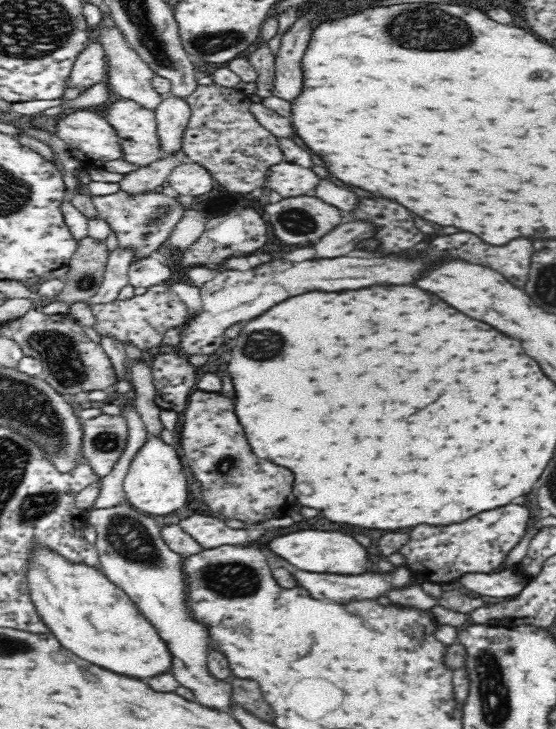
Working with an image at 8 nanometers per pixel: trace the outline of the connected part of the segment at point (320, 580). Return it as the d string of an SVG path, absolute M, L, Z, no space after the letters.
M398 566L394 572L388 574L380 574L380 572L366 572L366 574L358 574L358 576L342 576L342 574L314 574L314 572L302 572L298 570L296 574L296 582L300 586L304 586L314 598L330 598L334 602L340 604L348 604L354 600L374 600L380 596L386 596L392 588L404 588L404 586L412 586L418 584L414 580L414 576L410 574L410 570Z

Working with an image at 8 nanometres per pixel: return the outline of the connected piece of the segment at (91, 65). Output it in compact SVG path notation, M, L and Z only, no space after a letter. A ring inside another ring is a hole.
M93 35L88 46L78 54L65 86L82 92L98 82L107 82L107 60L103 46Z

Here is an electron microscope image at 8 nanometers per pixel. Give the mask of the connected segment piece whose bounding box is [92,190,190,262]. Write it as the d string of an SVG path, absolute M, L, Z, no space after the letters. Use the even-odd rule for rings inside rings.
M120 190L109 195L92 196L92 200L98 211L98 217L104 219L110 225L112 234L117 236L118 249L131 249L132 256L135 256L132 262L151 257L154 252L158 252L168 240L174 226L180 222L182 215L190 209L190 206L184 209L174 197L154 190L142 194L128 194Z

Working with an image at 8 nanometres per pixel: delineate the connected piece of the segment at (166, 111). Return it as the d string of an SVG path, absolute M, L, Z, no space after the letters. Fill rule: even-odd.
M165 95L155 108L157 133L163 157L182 148L182 134L188 126L191 112L184 98Z

